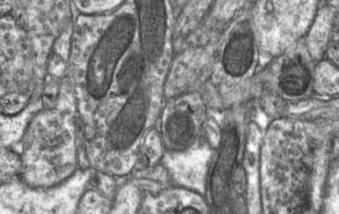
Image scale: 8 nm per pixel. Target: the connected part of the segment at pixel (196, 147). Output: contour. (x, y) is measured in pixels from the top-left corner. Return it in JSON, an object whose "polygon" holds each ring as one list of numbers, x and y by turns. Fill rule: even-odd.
{"polygon":[[201,133,183,150,165,150,160,163,167,169,173,186,205,196,207,175,215,150]]}

